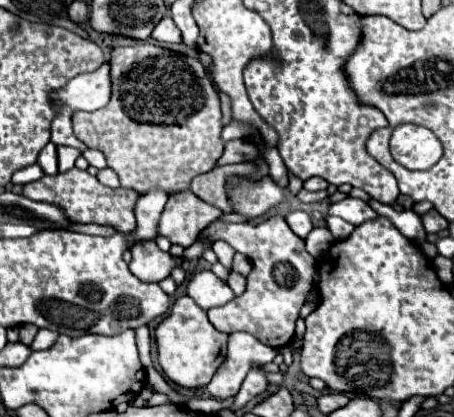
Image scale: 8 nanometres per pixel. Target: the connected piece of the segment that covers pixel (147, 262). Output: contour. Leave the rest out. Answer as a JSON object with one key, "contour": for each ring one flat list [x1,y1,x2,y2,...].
{"contour":[[154,240,138,242,130,248,132,262,130,272,142,282,160,282,166,278,174,266,174,260,168,252,162,252]]}

